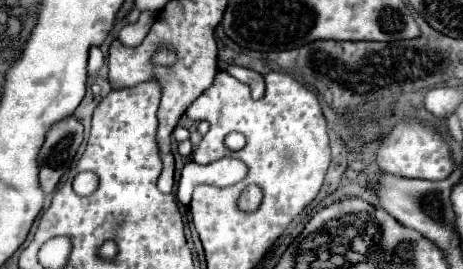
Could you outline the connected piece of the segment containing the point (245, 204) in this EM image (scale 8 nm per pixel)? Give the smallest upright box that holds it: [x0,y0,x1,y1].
[238,186,262,210]

